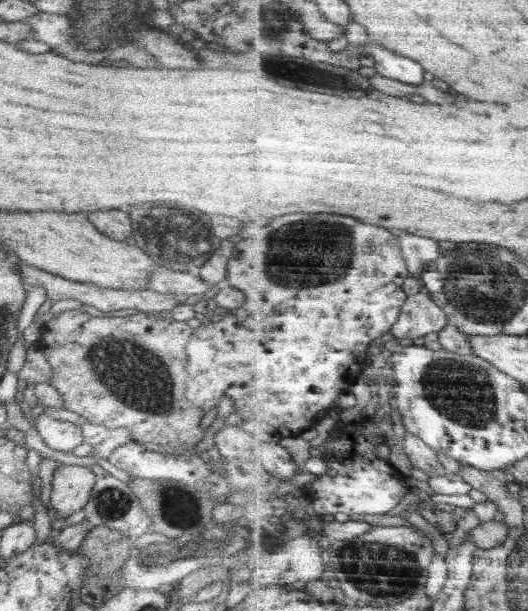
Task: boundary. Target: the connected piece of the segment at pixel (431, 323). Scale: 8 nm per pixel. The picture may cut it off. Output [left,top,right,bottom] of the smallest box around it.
[392,292,449,341]

